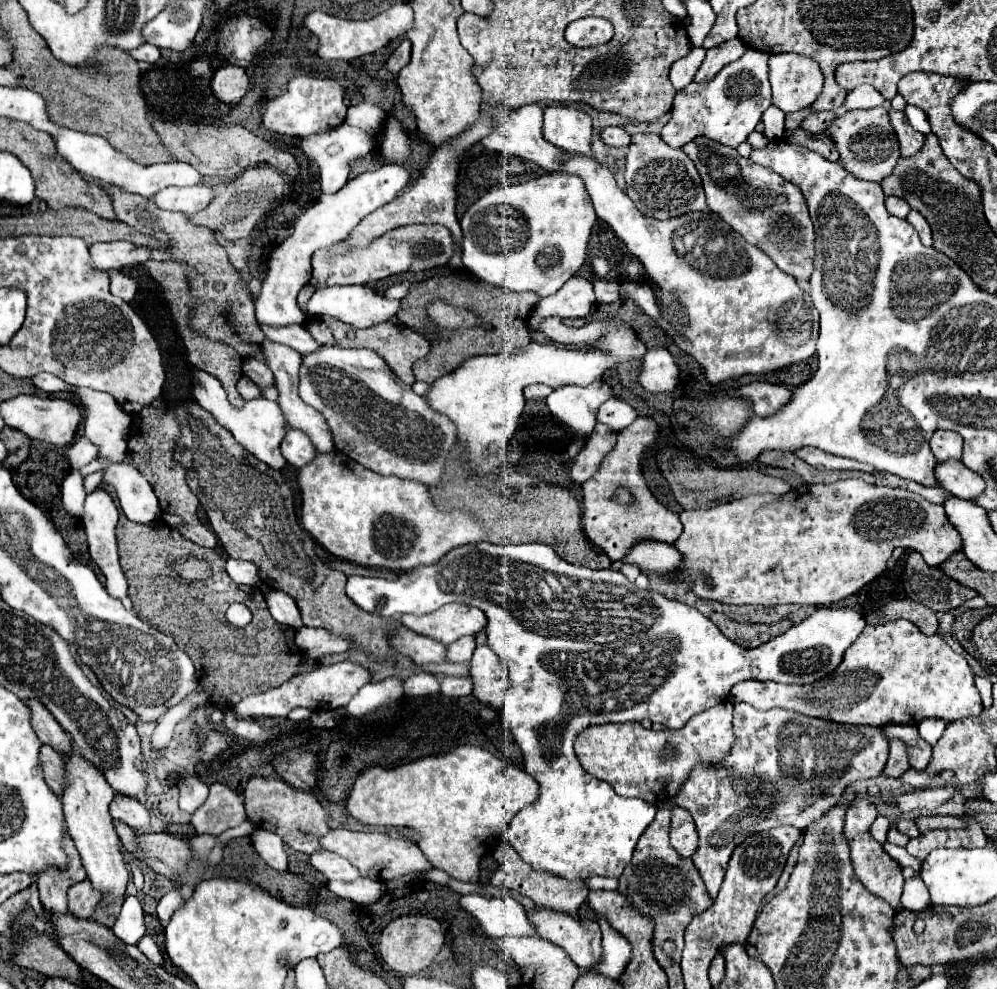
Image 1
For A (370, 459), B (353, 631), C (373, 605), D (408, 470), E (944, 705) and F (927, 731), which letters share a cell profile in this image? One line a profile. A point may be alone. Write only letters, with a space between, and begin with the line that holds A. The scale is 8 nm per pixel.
A D
B
C
E
F

